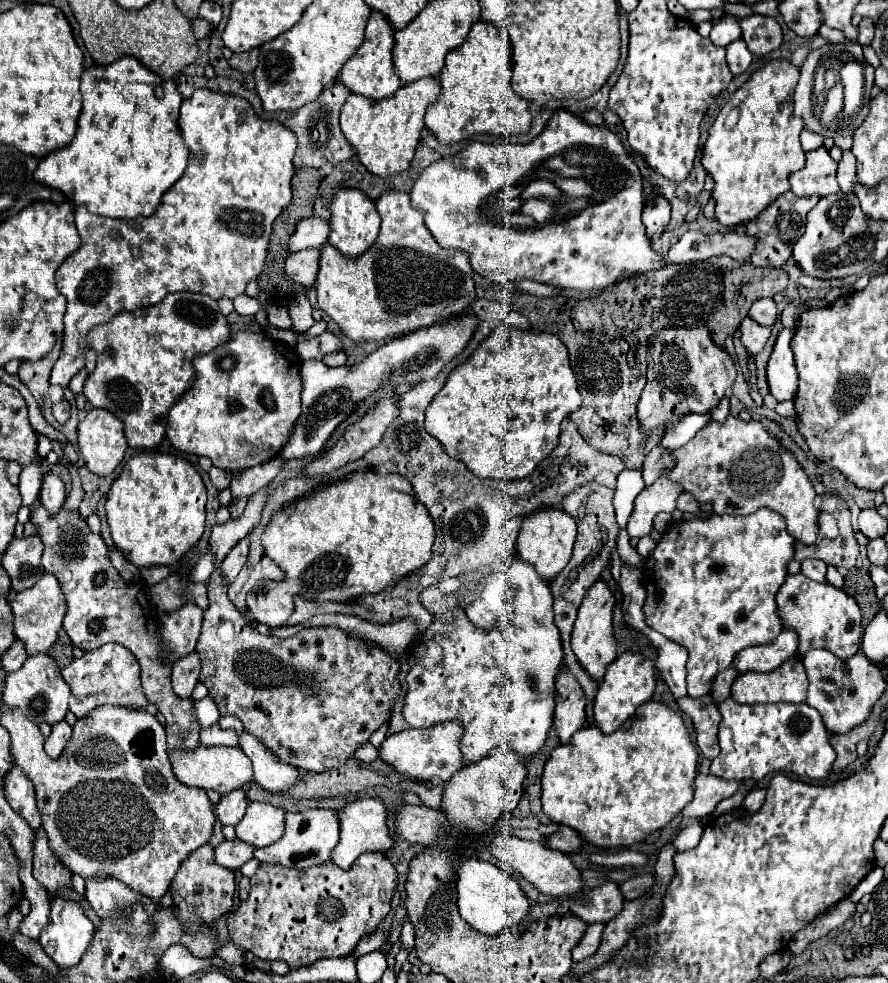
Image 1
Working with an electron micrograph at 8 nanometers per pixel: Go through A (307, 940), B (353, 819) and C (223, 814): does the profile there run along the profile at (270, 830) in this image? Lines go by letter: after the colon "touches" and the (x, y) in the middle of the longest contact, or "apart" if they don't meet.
A: apart
B: apart
C: touches (244, 813)

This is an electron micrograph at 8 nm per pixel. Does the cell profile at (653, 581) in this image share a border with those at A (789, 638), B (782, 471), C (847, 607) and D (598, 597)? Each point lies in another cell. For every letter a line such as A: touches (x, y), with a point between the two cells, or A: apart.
A: touches (753, 645)
B: touches (759, 509)
C: touches (776, 602)
D: apart

